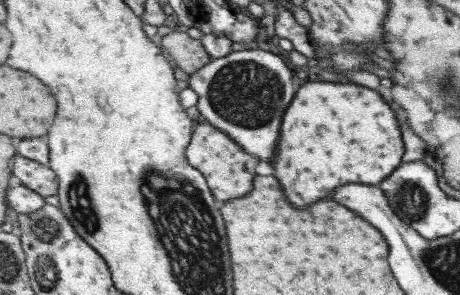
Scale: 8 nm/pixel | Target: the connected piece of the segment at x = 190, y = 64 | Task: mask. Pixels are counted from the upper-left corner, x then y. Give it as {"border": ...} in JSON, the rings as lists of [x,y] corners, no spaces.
{"border":[[[173,31],[163,38],[161,45],[183,77],[187,77],[205,68],[214,60],[203,40],[204,37],[194,39],[188,33]]]}

